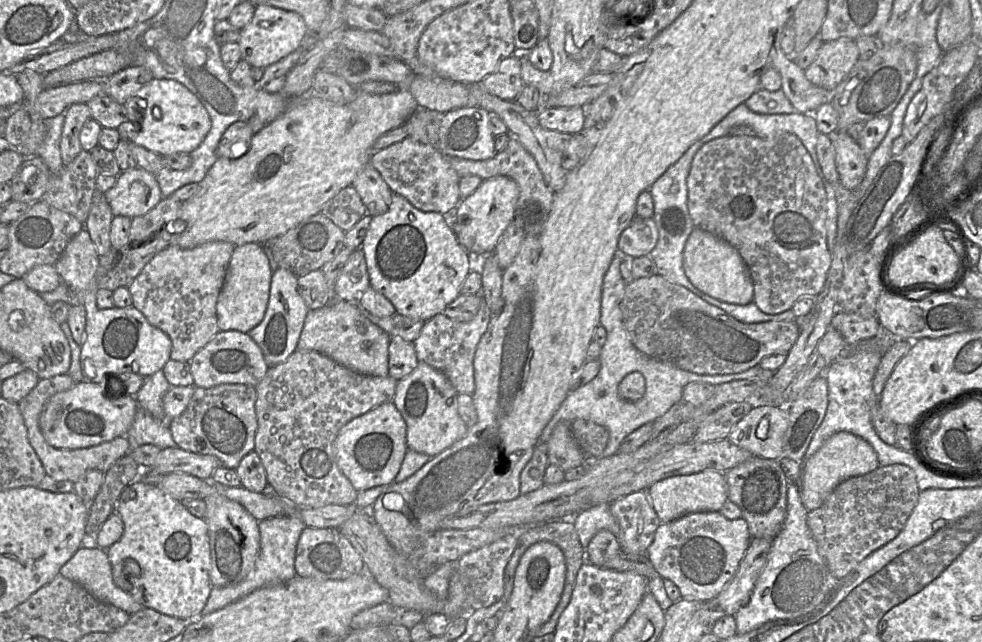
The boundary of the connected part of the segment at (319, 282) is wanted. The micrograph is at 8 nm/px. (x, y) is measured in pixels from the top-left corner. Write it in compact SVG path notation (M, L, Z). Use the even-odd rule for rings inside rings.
M321 270L298 277L297 291L309 310L319 309L329 304L335 297L334 288L332 294L332 288Z

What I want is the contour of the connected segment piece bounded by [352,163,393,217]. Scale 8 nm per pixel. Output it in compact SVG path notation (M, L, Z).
M371 163L360 171L352 187L356 189L366 206L367 215L374 217L388 211L393 192Z

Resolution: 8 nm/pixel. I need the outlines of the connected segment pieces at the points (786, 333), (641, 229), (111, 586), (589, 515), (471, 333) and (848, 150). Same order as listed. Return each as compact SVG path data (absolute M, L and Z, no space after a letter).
M659 274L635 278L625 286L623 322L637 350L700 375L736 374L773 354L789 352L800 333L796 321L743 323Z
M635 216L621 233L618 253L625 257L649 256L658 241L658 229L653 218Z
M80 547L60 568L60 575L81 585L102 603L113 605L129 615L138 612L144 607L115 585L104 550Z
M599 504L579 511L572 521L583 548L588 547L600 530L610 531L619 540L620 527L610 511L610 504Z
M484 298L478 313L469 322L458 322L443 313L426 321L421 334L413 342L418 361L443 373L458 393L472 395L475 390L474 356L477 346L488 329L491 311Z
M838 130L830 136L835 150L839 182L849 191L853 191L864 178L868 156L846 131Z

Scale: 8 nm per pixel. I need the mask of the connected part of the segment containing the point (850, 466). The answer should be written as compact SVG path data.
M848 432L835 433L805 461L802 467L798 485L801 502L808 512L813 511L825 502L841 482L852 477L863 476L878 467L877 454L867 441Z

